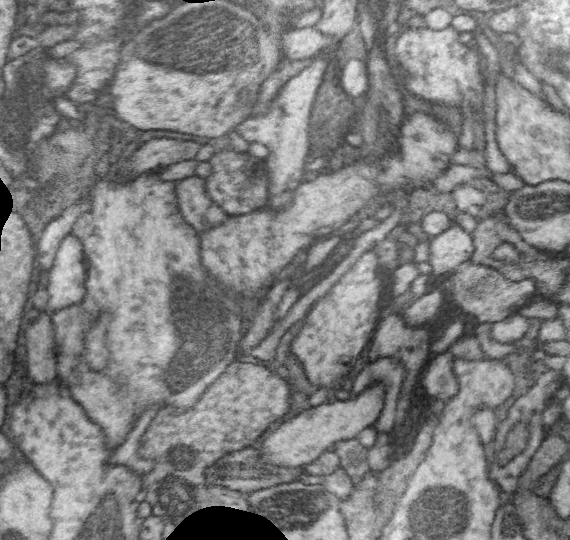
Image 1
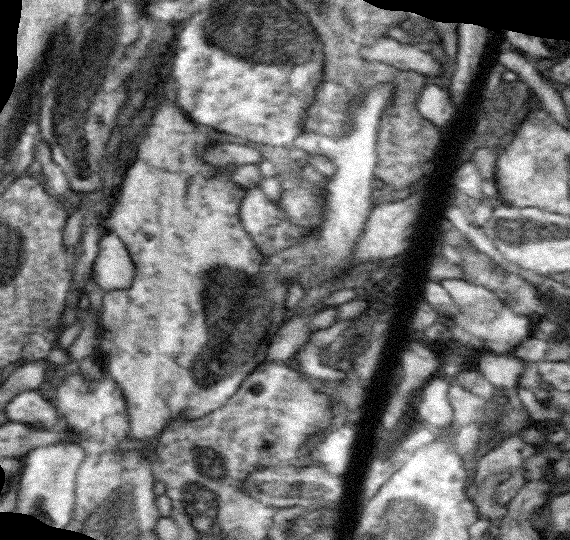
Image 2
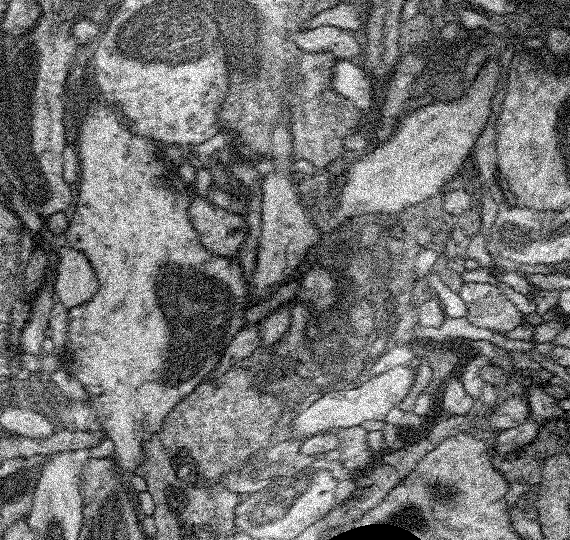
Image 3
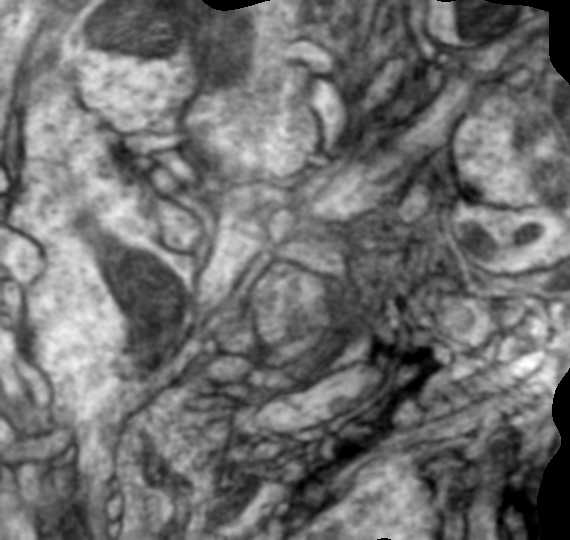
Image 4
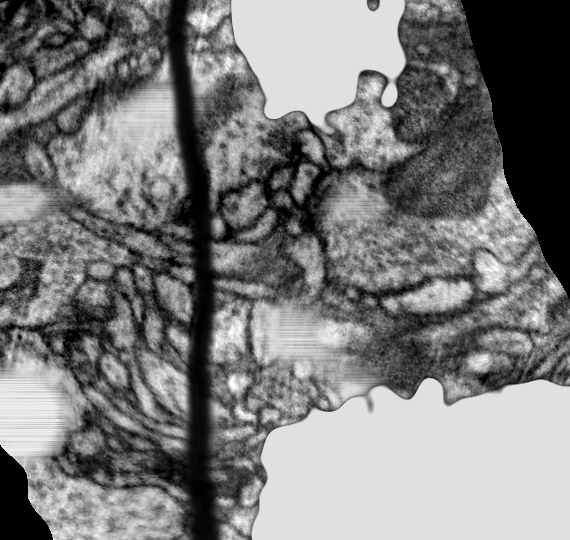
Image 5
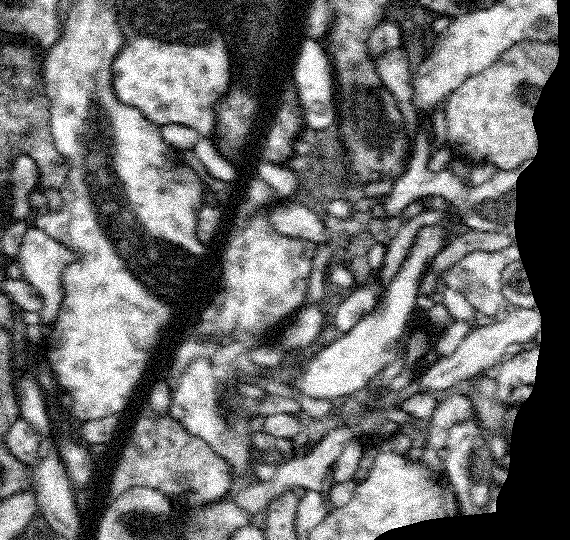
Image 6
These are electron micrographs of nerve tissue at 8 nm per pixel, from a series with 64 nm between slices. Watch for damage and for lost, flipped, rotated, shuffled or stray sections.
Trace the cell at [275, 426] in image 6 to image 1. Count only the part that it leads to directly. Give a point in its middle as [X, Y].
[330, 462]

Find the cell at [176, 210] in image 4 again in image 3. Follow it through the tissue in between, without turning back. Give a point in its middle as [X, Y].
[220, 232]

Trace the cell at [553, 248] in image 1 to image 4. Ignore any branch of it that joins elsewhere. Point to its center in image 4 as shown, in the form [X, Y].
[489, 239]

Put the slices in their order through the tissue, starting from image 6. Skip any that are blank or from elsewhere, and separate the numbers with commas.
6, 5, 4, 3, 2, 1

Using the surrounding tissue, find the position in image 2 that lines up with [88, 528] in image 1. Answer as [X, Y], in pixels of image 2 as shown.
[108, 499]

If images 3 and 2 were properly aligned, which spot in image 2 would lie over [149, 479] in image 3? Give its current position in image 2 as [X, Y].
[168, 481]

